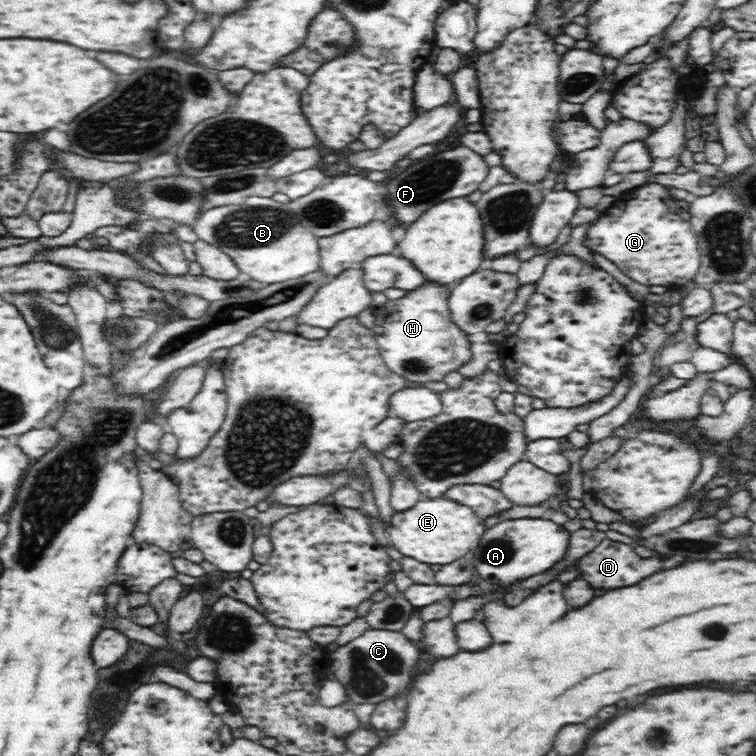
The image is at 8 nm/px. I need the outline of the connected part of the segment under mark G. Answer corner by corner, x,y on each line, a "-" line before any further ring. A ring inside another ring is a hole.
648,181
644,186
623,193
615,199
609,209
591,223
582,244
608,261
614,262
630,280
634,280
638,284
665,285
686,289
691,285
700,268
700,252
690,223
680,217
681,210
669,191
660,184

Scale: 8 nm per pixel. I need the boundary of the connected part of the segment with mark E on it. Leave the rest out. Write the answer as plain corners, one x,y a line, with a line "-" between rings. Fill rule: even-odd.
445,496
419,500
411,509
395,512
391,520
392,524
386,531
393,548
427,565
450,564
466,556
478,544
481,531
470,508

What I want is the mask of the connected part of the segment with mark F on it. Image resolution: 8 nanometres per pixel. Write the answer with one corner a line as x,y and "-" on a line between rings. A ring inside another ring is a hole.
460,145
438,154
431,153
423,159
412,162
408,167
394,173
385,183
384,205
390,212
384,223
398,233
396,220
400,224
413,223
425,210
436,206
440,201
466,197
479,188
486,179
489,167
483,156
468,147

